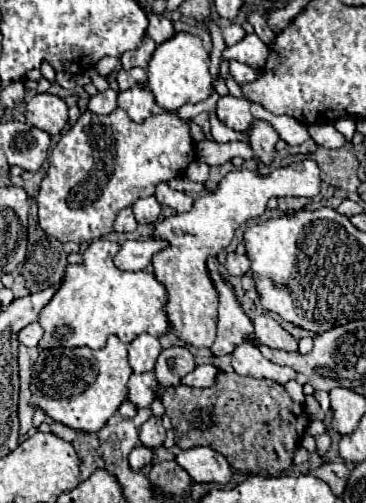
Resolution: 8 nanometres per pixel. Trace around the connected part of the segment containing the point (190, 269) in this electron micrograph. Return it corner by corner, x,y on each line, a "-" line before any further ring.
314,159
294,161
274,169
266,177
248,169
236,169
218,183
216,193
196,199
192,211
170,215
156,223
152,237
164,237
170,243
170,249
154,255
152,265
156,277
168,287
168,319
182,341
196,347
210,347
216,337
218,293
208,277
206,259
228,247
240,225
260,217
270,197
316,197
320,193
320,183
320,169

